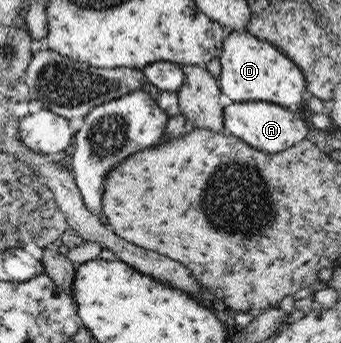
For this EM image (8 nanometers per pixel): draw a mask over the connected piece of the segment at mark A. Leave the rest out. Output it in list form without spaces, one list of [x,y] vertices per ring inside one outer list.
[[[232,102],[223,108],[224,131],[241,139],[250,147],[268,154],[275,154],[306,137],[308,127],[304,118],[294,109],[283,108],[268,102]]]

